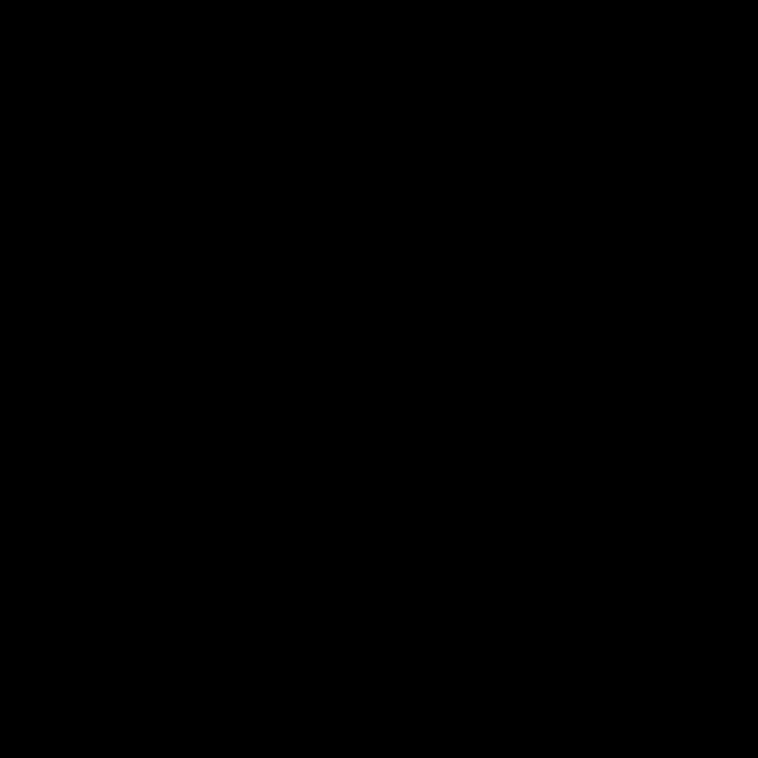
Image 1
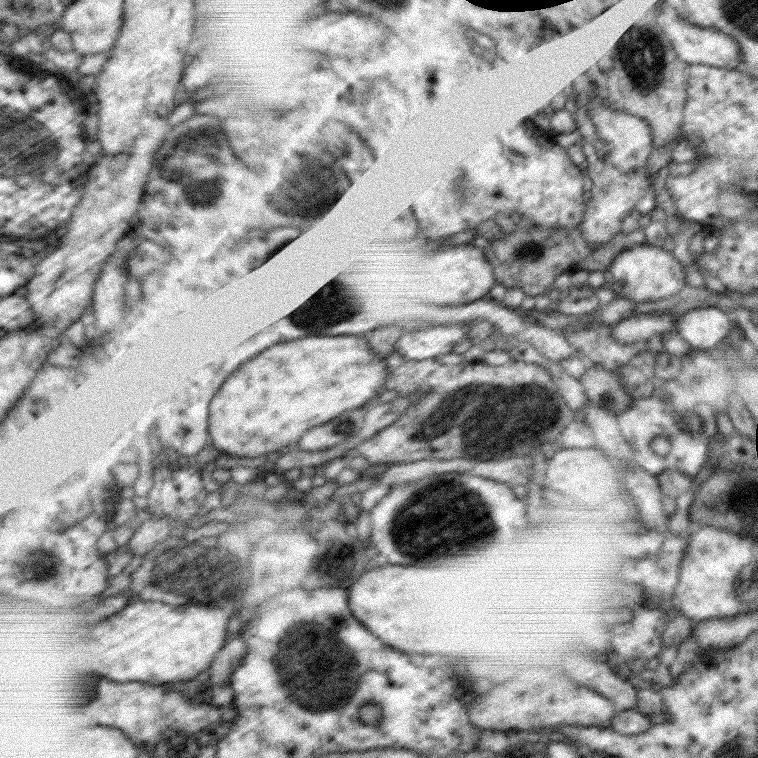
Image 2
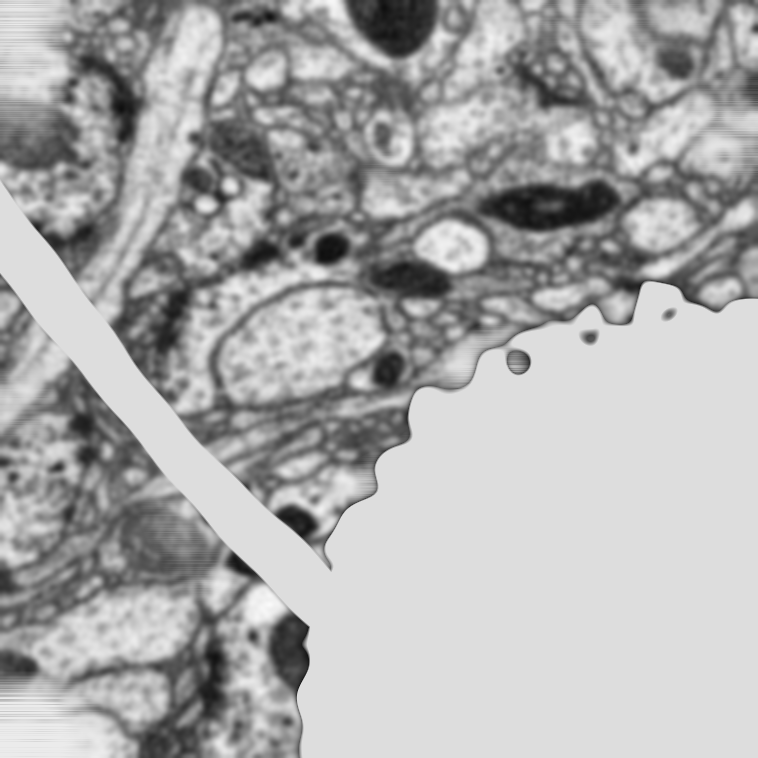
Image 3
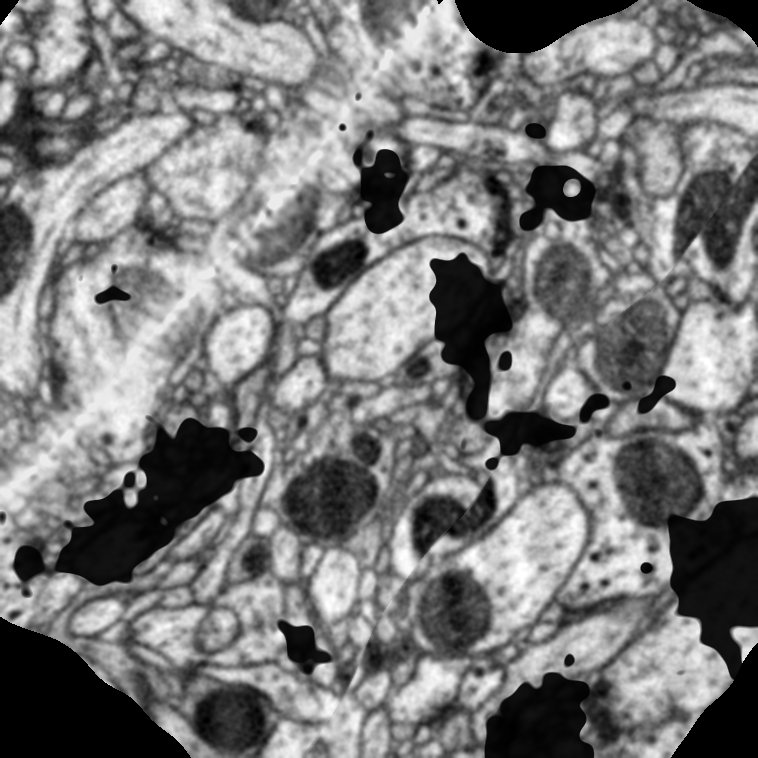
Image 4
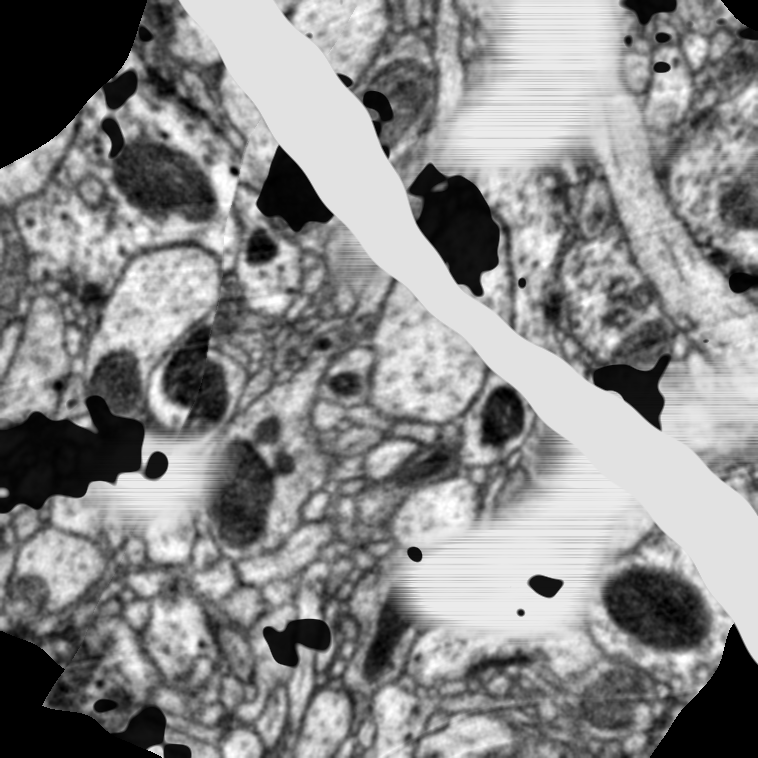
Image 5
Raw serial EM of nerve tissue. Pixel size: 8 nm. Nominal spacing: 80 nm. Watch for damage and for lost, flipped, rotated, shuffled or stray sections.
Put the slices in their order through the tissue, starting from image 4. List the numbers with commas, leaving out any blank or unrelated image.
4, 2, 5, 3

